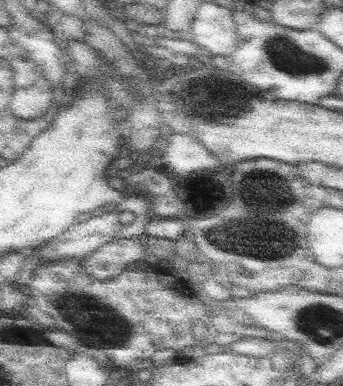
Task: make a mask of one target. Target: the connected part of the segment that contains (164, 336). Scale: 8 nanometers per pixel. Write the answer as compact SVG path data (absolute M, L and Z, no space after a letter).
M71 257L59 261L45 261L37 265L28 285L27 294L40 309L50 314L56 321L56 329L64 329L78 337L84 343L104 349L108 361L116 367L132 367L144 359L152 359L152 355L160 349L173 349L179 352L186 347L214 343L218 336L216 326L211 322L206 298L186 282L183 275L168 268L156 267L149 259L131 263L128 269L108 281L98 281L90 277L83 269L83 259L87 257Z

